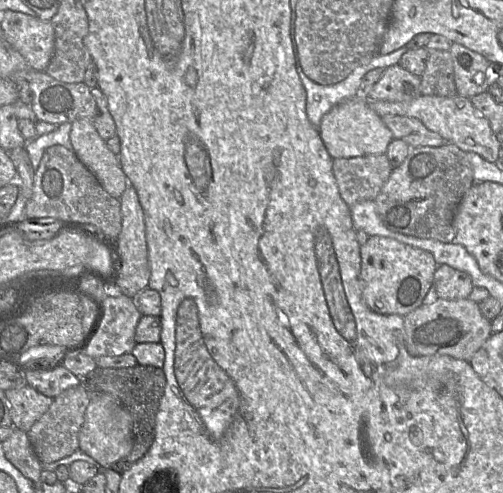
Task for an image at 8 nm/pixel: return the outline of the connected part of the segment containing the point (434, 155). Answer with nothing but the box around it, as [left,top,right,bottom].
[374,143,475,243]

